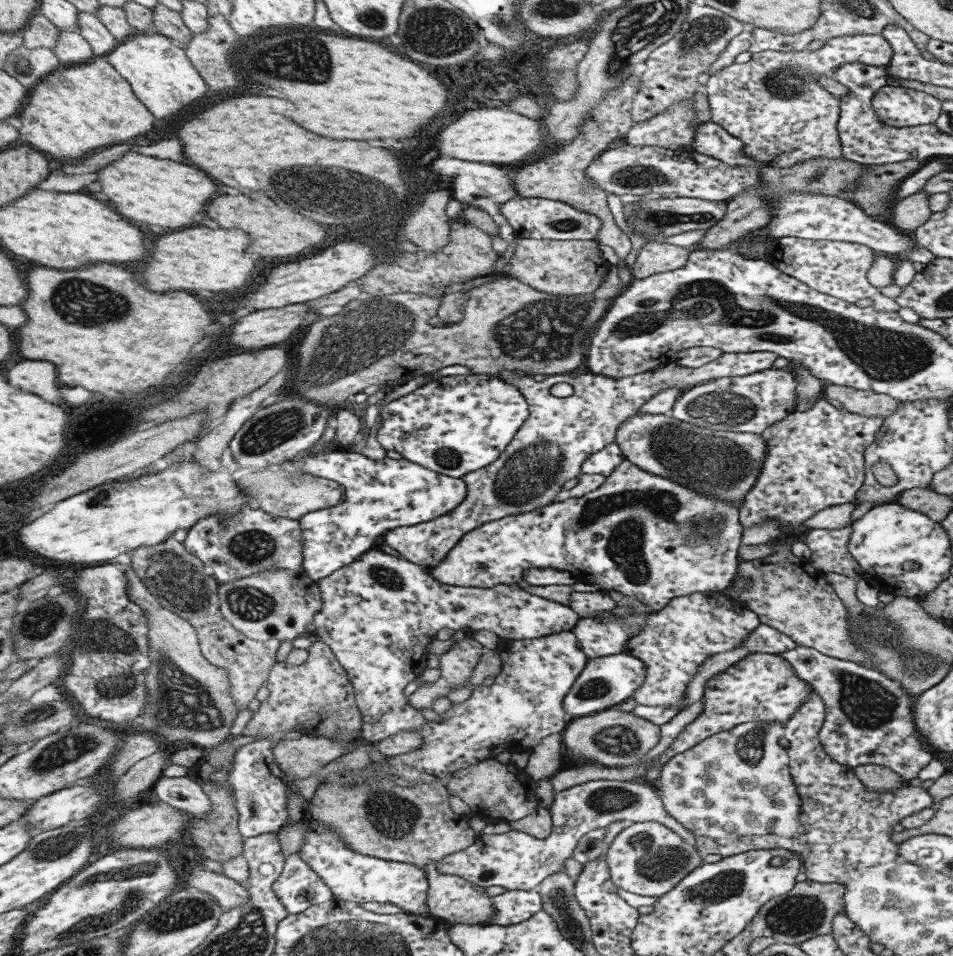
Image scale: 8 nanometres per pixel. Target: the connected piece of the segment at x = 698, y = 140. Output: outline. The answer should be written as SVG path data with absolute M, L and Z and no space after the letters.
M711 120L699 124L690 145L696 152L722 160L728 166L760 166L758 161L745 155L745 144Z

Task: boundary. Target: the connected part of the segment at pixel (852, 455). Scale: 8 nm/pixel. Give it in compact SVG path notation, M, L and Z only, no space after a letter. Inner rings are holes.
M820 396L810 410L795 411L771 424L761 432L766 441L767 455L760 476L740 507L743 530L766 519L776 519L781 522L782 530L790 531L800 527L801 522L819 510L856 503L855 494L866 478L864 451L874 442L882 423L882 417L838 410Z

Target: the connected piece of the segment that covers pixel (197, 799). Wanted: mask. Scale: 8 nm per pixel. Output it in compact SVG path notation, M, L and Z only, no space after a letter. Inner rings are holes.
M187 775L182 777L163 777L157 779L151 788L156 801L169 804L194 817L210 814L211 804L200 782Z

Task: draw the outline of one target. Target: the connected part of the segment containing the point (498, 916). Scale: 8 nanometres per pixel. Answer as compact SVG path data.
M537 889L506 891L491 898L495 915L489 924L511 925L528 920L542 909L542 895Z

